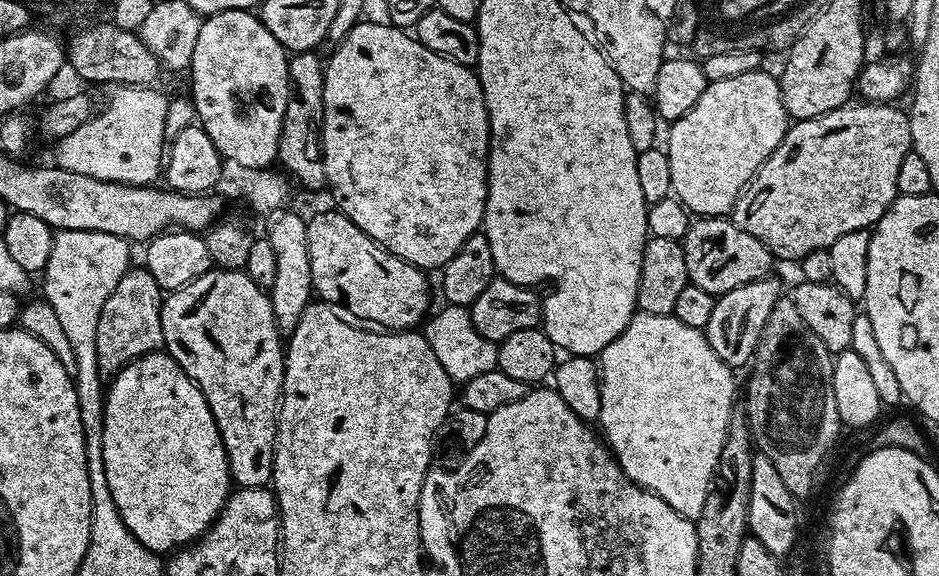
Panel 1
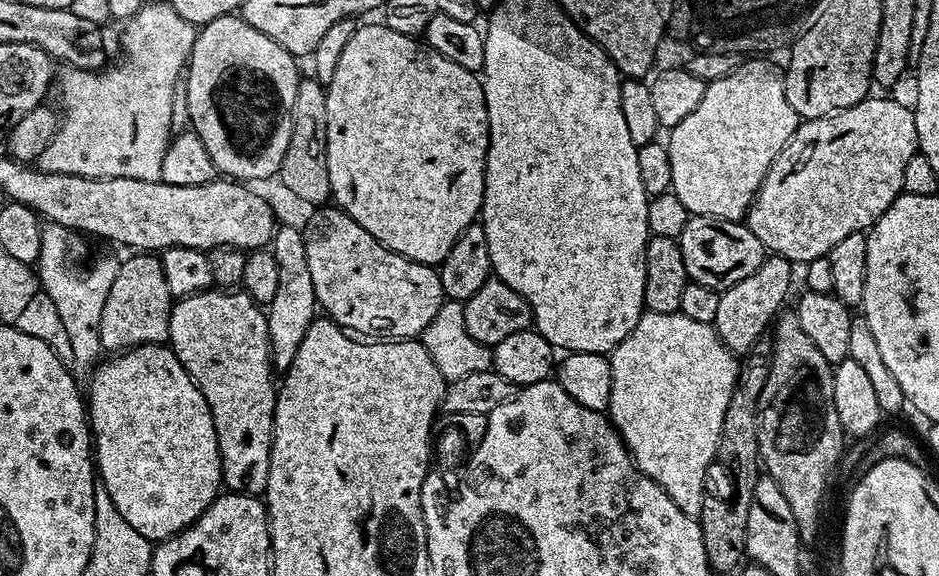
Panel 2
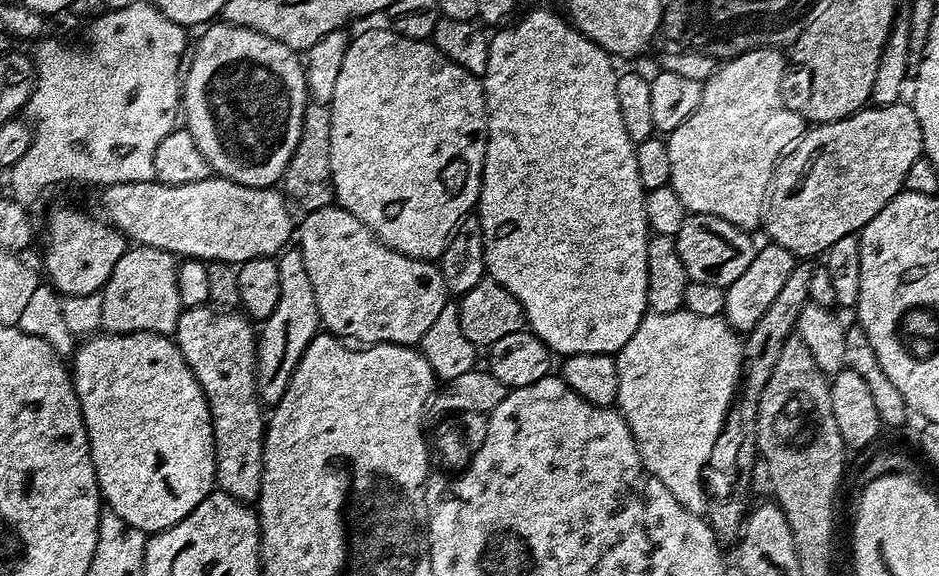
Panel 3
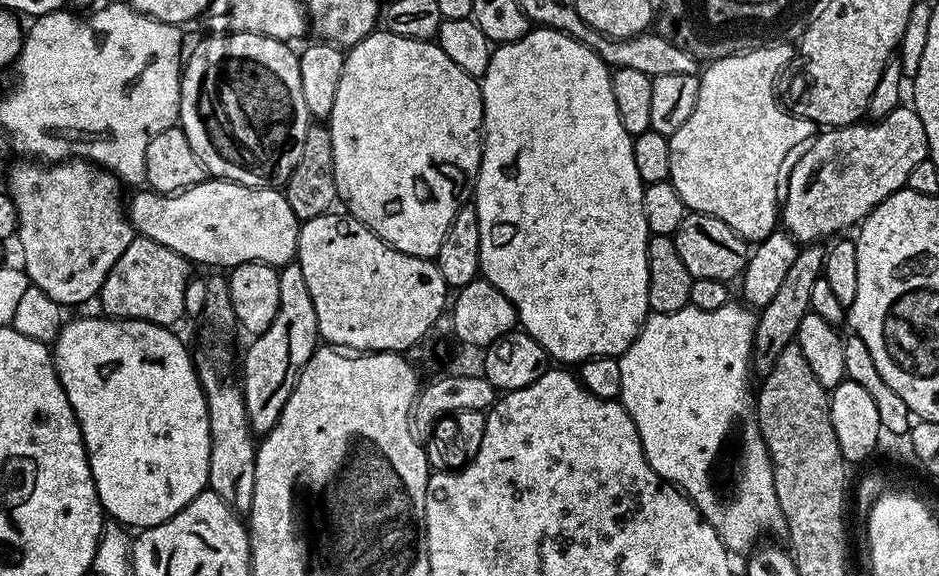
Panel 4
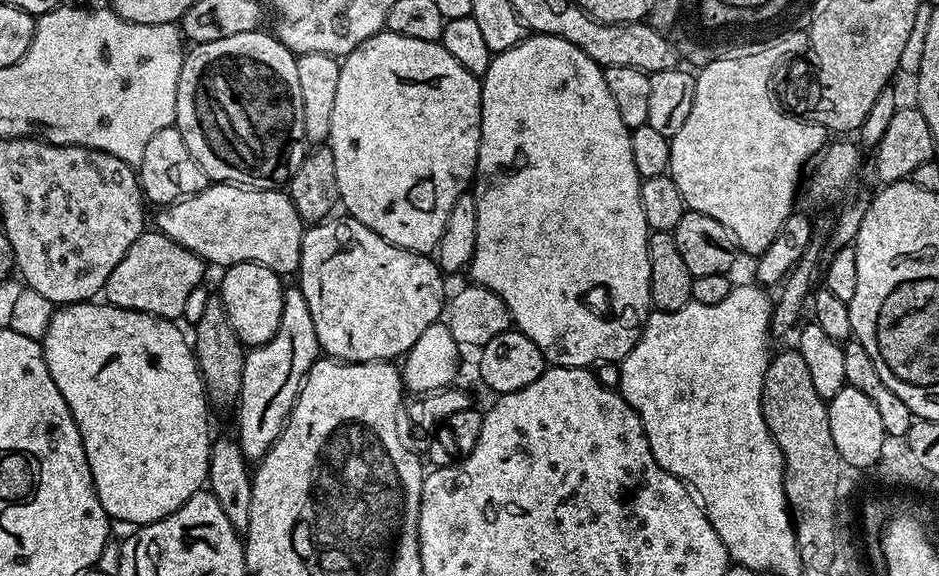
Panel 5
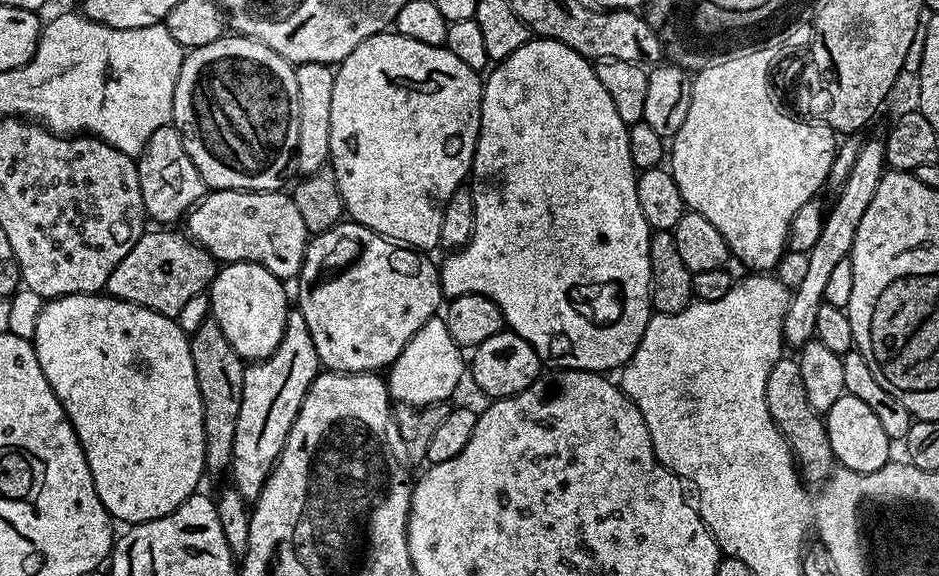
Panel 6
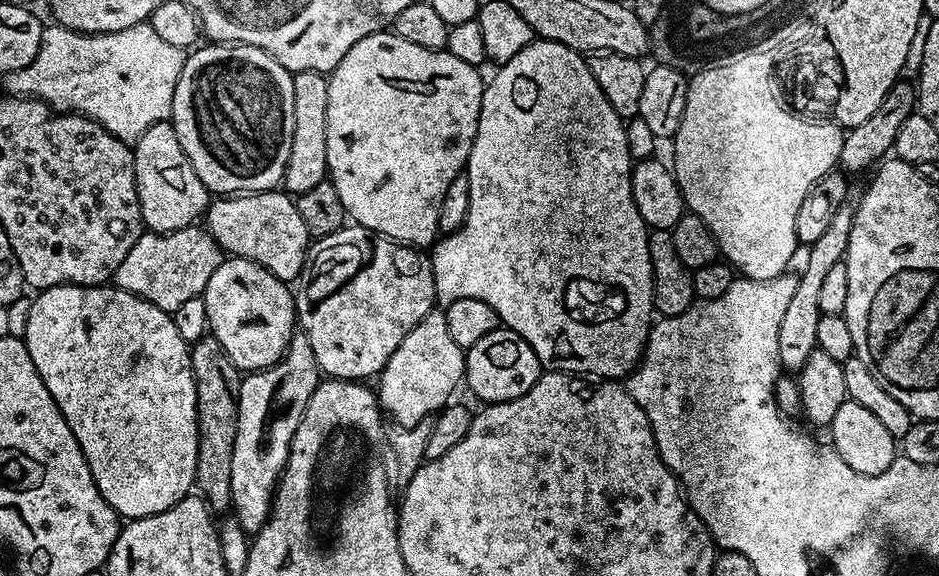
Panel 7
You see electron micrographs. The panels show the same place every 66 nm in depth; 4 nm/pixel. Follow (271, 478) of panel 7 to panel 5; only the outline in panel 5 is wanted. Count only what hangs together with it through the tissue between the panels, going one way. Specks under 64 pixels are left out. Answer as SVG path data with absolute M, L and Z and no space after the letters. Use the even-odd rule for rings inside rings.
M299 286L285 287L282 318L278 318L278 330L274 330L274 338L265 344L255 345L245 355L242 366L242 390L234 415L235 435L245 460L258 462L282 434L306 374L320 355L314 318L310 318L310 306L306 306L302 290Z

